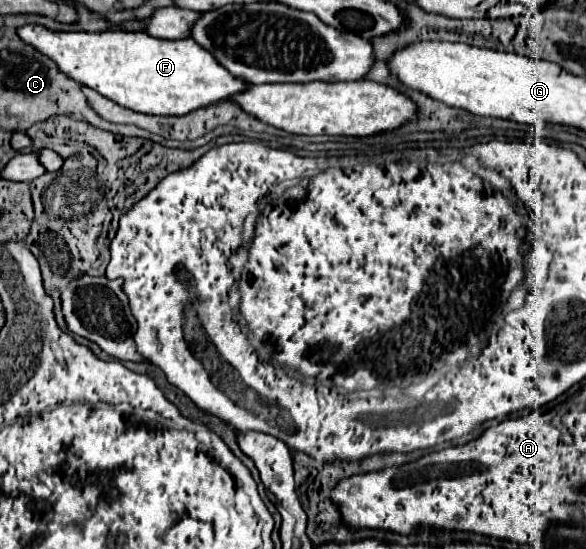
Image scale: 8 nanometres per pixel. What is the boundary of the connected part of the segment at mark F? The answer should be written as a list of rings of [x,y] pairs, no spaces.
[[[41,25],[17,29],[21,41],[55,61],[69,79],[95,89],[107,99],[147,115],[185,115],[215,101],[225,101],[245,89],[245,81],[233,77],[217,59],[187,39],[157,39],[145,31],[51,31]]]

